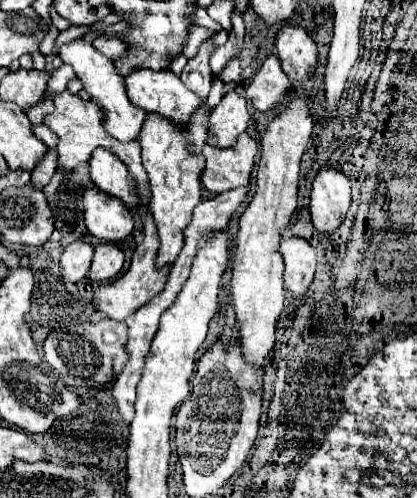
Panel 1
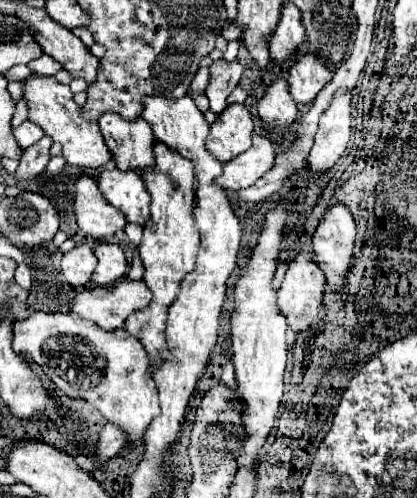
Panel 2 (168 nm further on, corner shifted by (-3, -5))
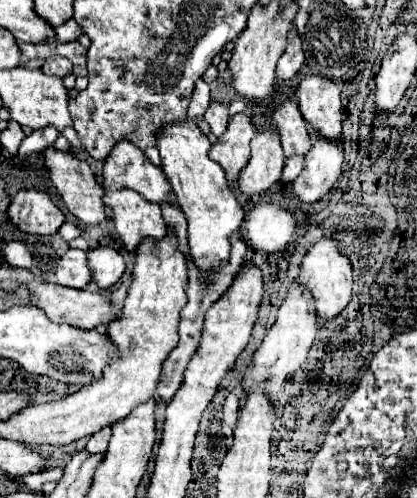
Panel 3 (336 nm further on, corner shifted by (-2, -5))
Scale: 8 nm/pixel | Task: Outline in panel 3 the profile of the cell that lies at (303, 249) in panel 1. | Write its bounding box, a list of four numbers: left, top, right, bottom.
[242,282,316,400]

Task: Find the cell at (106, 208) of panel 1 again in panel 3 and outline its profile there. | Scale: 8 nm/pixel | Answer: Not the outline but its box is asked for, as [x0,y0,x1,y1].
[44,148,106,226]

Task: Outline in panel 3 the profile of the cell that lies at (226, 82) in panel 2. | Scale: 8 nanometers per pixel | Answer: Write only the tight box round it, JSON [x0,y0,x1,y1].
[206,102,230,138]

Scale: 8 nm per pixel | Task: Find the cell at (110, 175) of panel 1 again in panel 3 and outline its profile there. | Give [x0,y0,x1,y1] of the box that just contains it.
[104,190,166,250]

